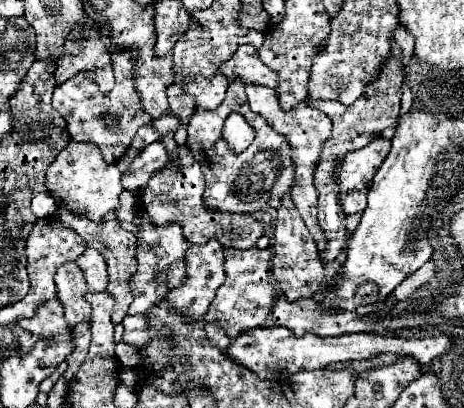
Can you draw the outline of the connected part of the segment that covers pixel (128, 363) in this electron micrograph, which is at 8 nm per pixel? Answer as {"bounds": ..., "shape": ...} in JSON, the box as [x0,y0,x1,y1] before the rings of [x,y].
{"bounds":[115,342,145,368],"shape":[[[121,342],[115,346],[115,356],[119,358],[119,362],[121,362],[125,368],[145,364],[145,360],[141,360],[141,356],[139,356],[139,348],[131,348],[131,346],[121,344]]]}

